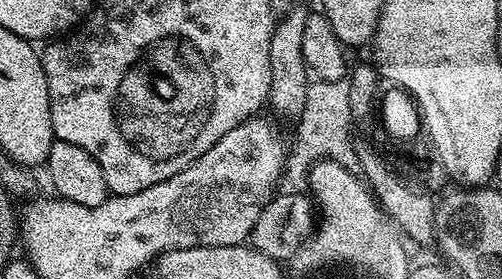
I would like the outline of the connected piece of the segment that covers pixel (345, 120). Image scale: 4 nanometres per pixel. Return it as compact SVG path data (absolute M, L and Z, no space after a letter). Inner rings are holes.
M347 78L329 83L310 81L296 124L295 140L286 153L285 170L279 185L282 191L288 195L300 195L307 186L307 171L320 160L335 161L350 170L358 167L356 147L351 142L353 127Z

